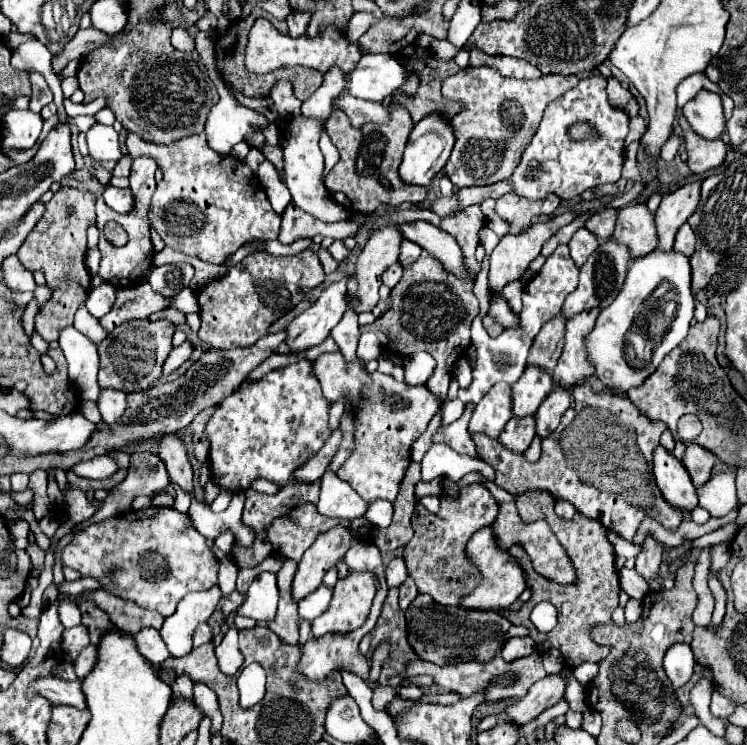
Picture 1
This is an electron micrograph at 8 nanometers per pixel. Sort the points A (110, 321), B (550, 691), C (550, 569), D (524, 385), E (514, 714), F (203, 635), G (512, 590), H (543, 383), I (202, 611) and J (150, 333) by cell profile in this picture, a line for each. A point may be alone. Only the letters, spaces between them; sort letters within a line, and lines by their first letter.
A
B E
C
D H
F
G
I
J

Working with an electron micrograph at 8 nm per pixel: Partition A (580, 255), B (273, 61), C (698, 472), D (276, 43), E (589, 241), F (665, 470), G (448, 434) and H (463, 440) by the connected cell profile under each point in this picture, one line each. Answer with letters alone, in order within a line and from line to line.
A E
B D
C
F
G H

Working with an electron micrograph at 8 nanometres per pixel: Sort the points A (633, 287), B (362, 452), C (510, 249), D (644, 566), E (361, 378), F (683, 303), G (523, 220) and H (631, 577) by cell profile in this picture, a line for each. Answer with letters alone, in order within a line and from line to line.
A F
B E
C
D
G
H

